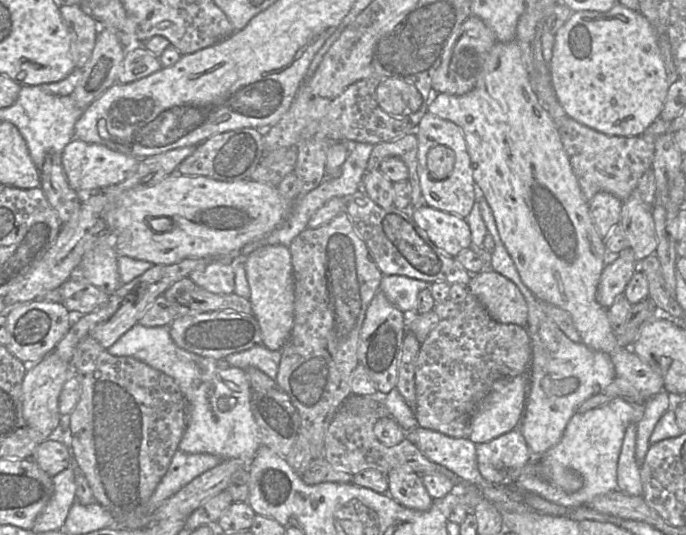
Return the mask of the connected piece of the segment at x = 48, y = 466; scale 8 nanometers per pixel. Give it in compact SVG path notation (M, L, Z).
M44 440L35 449L32 459L50 477L54 477L72 464L69 446L55 440Z

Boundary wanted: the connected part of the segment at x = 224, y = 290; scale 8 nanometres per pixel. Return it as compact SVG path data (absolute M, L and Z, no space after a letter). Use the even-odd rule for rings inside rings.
M212 261L193 271L187 278L214 294L231 294L235 289L234 264Z

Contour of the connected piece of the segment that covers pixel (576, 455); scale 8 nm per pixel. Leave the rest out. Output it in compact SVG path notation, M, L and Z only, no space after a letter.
M616 398L607 404L584 413L576 412L568 422L561 440L536 459L542 466L551 467L554 473L571 470L583 479L583 487L567 493L551 482L533 474L520 474L515 486L523 491L537 494L543 499L569 509L586 506L595 497L617 490L617 465L629 424L638 423L643 414L643 406L637 406L623 398Z

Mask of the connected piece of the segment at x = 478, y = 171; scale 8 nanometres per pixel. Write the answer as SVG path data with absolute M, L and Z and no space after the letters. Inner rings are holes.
M513 40L509 43L497 42L484 62L475 87L468 93L461 96L436 93L432 96L427 112L441 119L452 121L461 128L471 160L474 181L480 188L483 197L487 200L490 208L492 209L501 241L512 258L524 285L540 300L553 304L567 311L571 315L574 325L582 338L582 343L592 350L603 352L610 356L615 368L615 379L626 379L630 381L640 394L645 396L645 400L649 400L659 392L663 391L664 381L662 376L654 371L649 364L642 361L630 348L622 348L618 345L610 325L608 310L602 307L597 300L598 283L605 267L605 255L608 254L607 248L604 244L604 238L598 234L593 224L589 212L588 201L585 200L577 178L573 173L569 158L563 148L558 127L550 113L540 104L539 99L532 88L529 75L523 63L522 51L517 41Z

